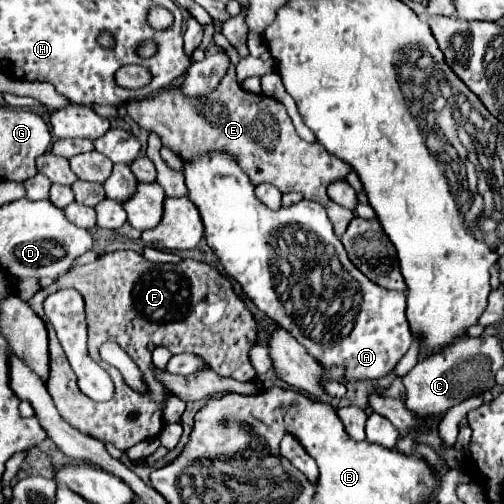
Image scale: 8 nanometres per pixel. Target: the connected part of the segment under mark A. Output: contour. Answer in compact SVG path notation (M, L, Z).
M214 152L214 154L202 154L198 156L196 160L190 160L190 162L184 162L184 178L186 178L186 186L188 186L188 198L196 204L200 216L202 216L202 222L204 222L204 236L206 236L206 242L208 246L214 250L214 254L218 256L220 264L224 266L224 270L228 272L228 276L232 280L236 280L244 294L258 306L258 310L262 310L266 316L270 316L276 324L280 324L282 328L286 328L304 348L306 352L316 358L318 364L324 364L324 368L334 368L334 366L342 366L346 370L344 374L344 380L358 380L358 382L364 382L364 380L380 380L380 378L386 378L394 368L396 364L400 362L400 358L406 354L406 350L410 348L412 344L412 334L410 334L410 326L406 322L406 316L404 316L404 310L406 310L406 296L404 292L396 292L396 290L386 290L378 284L374 284L372 280L368 280L346 256L346 250L342 246L342 242L336 238L336 234L332 232L332 224L326 216L326 210L318 204L318 202L310 202L310 200L300 200L298 204L290 206L290 208L280 208L276 212L268 210L264 204L258 202L258 198L254 196L254 186L252 182L248 180L248 176L244 172L240 172L240 166L236 164L236 160L224 152Z

